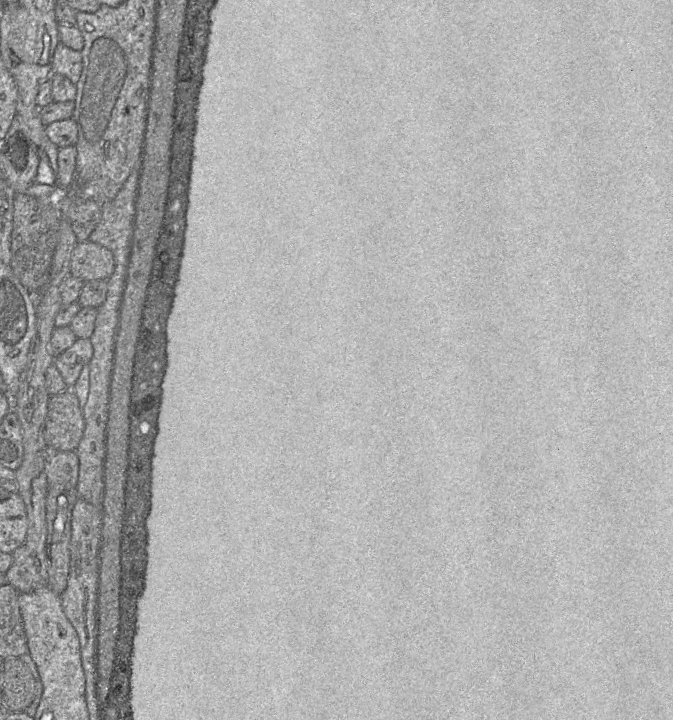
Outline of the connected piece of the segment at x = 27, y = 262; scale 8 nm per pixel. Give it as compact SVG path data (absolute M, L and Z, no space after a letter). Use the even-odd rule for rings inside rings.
M16 193L14 196L13 224L11 232L10 266L20 283L33 295L49 281L52 256L58 242L61 221L60 209L53 201Z

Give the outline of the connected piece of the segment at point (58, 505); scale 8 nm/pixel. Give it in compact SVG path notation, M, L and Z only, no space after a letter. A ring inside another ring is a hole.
M49 485L47 490L47 586L58 595L61 595L67 586L71 517L78 498L76 488Z

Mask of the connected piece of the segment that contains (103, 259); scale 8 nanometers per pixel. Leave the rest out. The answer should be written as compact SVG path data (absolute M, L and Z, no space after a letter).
M90 240L78 241L70 258L70 274L84 282L107 280L114 270L114 265L110 250Z

